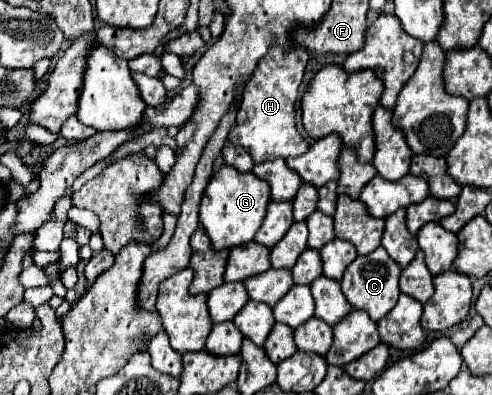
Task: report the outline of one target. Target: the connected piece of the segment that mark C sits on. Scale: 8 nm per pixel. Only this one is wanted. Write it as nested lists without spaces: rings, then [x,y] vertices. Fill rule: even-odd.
[[[378,247],[366,257],[356,257],[354,263],[346,269],[346,275],[342,277],[342,293],[346,295],[346,299],[354,309],[364,309],[368,311],[372,321],[380,321],[398,303],[400,273],[402,273],[402,267],[398,267],[398,263],[390,259],[384,247]]]

